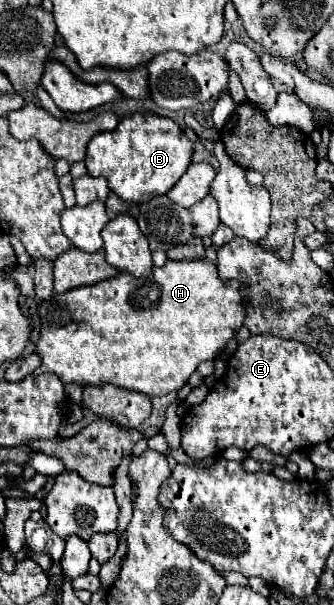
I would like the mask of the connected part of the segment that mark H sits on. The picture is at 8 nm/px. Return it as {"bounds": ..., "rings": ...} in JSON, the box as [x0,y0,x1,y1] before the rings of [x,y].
{"bounds":[35,258,247,396],"rings":[[[201,258],[201,260],[167,260],[163,268],[153,268],[153,278],[147,280],[147,282],[139,282],[131,274],[119,272],[115,278],[97,282],[93,286],[81,286],[81,288],[69,290],[65,294],[55,294],[49,300],[43,300],[39,304],[41,340],[35,346],[35,352],[41,356],[43,362],[37,368],[37,374],[41,374],[41,372],[57,374],[63,384],[71,384],[71,382],[81,384],[81,386],[85,386],[85,384],[97,384],[97,386],[101,386],[101,384],[115,384],[115,386],[121,386],[121,388],[127,388],[127,390],[143,392],[147,396],[163,396],[167,392],[177,392],[177,390],[181,390],[187,384],[189,376],[197,370],[197,366],[201,362],[215,360],[219,356],[219,352],[225,348],[227,340],[233,338],[237,334],[237,330],[243,326],[243,322],[245,322],[245,308],[247,308],[247,302],[243,298],[243,288],[245,286],[243,284],[235,284],[235,280],[221,280],[217,276],[217,266],[213,262],[209,262],[207,258]]]}

